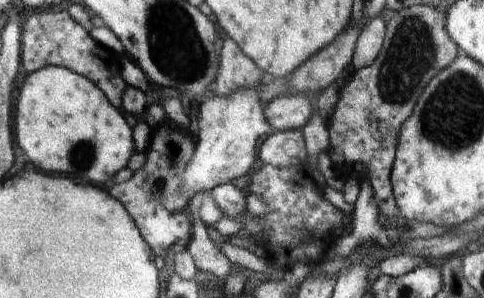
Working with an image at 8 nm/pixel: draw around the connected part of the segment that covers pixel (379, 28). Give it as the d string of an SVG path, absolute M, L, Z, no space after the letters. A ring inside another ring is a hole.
M381 16L376 17L373 21L369 21L362 28L355 45L355 51L353 51L352 64L355 70L371 65L375 61L379 51L381 51L385 33L386 26Z

